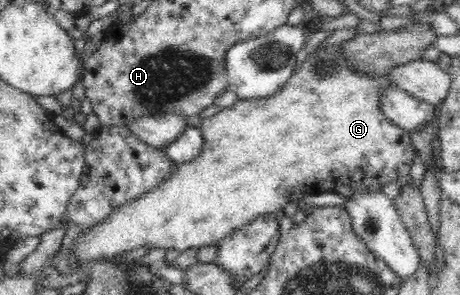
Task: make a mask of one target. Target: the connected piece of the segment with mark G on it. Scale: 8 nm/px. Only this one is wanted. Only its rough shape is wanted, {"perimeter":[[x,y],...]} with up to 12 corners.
{"perimeter":[[340,45],[202,121],[196,161],[85,231],[84,265],[212,246],[415,162]]}

